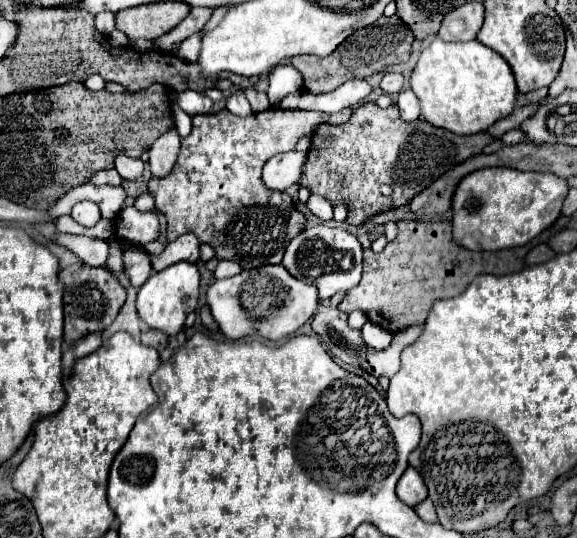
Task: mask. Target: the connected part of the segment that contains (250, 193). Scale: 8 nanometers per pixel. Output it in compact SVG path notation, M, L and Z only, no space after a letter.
M270 108L248 118L234 116L228 110L194 116L192 132L182 140L172 172L148 182L155 208L167 220L166 242L192 232L200 242L210 244L220 260L238 262L248 270L280 264L286 244L304 230L306 216L296 210L286 192L274 192L262 184L262 166L272 156L294 150L298 140L314 132L322 122L344 124L350 114L352 108L336 114Z

